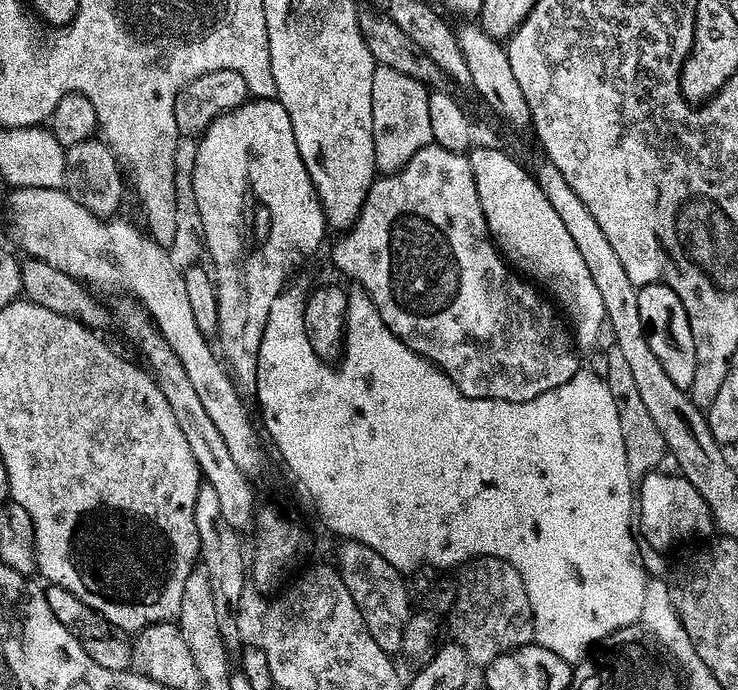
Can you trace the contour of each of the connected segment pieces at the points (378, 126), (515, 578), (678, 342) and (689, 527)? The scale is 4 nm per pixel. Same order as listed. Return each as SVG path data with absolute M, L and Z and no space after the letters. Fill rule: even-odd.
M376 67L372 91L374 114L374 154L376 167L381 173L395 174L407 164L418 150L433 143L430 128L429 89L419 80L410 78L398 70Z
M481 556L464 570L456 584L456 607L450 613L450 624L456 627L455 639L466 650L469 661L486 666L510 650L533 643L536 627L532 599L522 574L497 556Z
M646 284L637 291L640 322L648 337L648 345L658 358L662 370L666 370L670 382L688 390L694 382L694 334L690 330L690 322L678 294L664 284Z
M657 470L644 476L638 484L638 522L649 544L658 550L700 538L709 539L717 529L713 514L697 488L682 474L674 474Z

